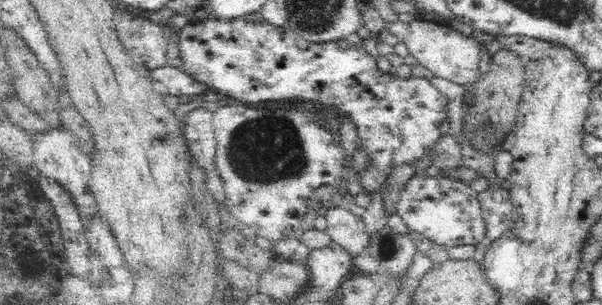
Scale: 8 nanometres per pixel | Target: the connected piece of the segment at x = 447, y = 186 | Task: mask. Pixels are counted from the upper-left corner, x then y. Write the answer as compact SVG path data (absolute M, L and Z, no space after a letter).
M414 175L401 189L395 206L397 214L412 232L420 233L438 245L449 249L458 245L478 247L485 243L486 226L477 192L470 188L470 184L462 182L458 175Z

